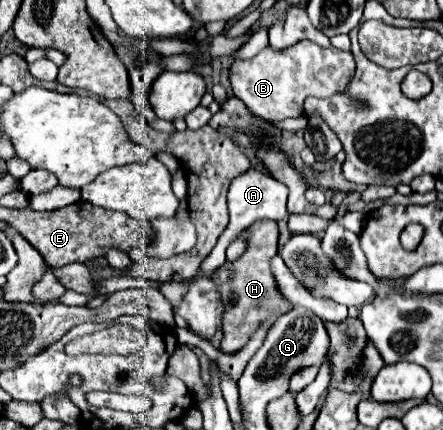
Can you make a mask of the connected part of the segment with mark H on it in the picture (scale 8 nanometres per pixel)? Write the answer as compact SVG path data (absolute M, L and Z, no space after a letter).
M256 221L248 231L250 237L244 255L234 263L230 263L230 270L234 271L234 277L232 281L220 287L226 303L226 313L222 319L224 337L220 343L222 353L240 351L250 341L252 333L256 333L260 321L268 319L268 313L276 313L276 317L280 317L288 313L288 309L292 309L292 303L286 297L282 297L270 269L270 259L278 253L278 225L272 225L270 221Z

